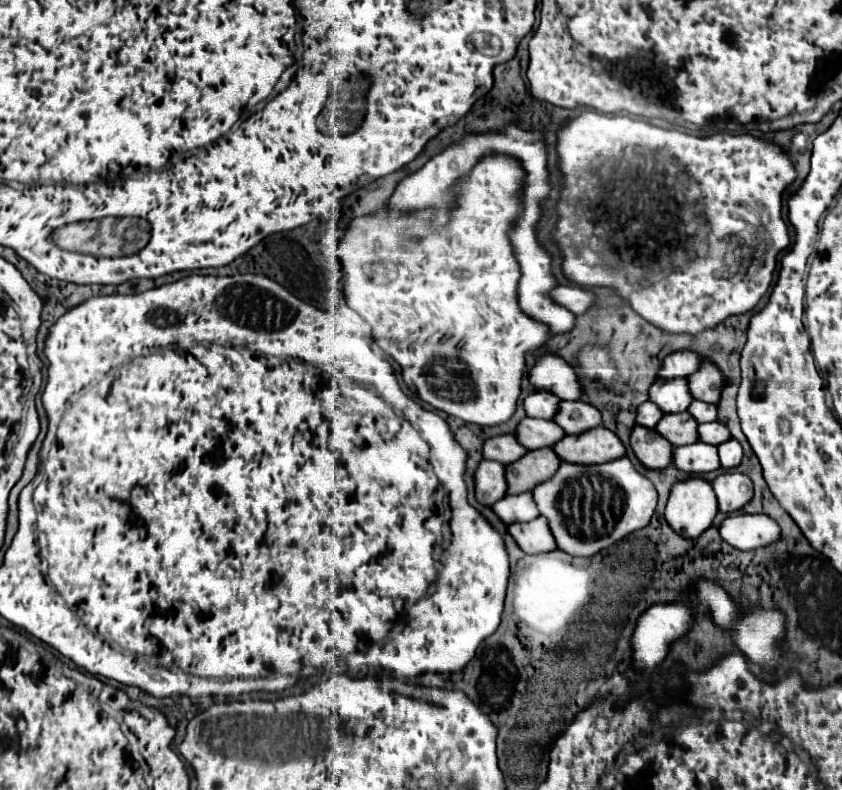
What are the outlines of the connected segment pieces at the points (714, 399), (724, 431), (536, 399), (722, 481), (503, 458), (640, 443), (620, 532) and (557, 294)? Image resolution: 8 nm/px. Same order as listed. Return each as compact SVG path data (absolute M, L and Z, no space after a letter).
M703 361L697 373L693 373L687 381L695 399L701 399L705 403L719 403L721 389L725 385L725 375L717 365L713 365L713 361Z
M721 421L701 423L699 425L699 439L703 443L709 443L709 445L721 445L721 443L731 439L731 433L729 433L727 425L723 425Z
M545 389L533 391L523 401L527 417L539 417L539 419L553 419L559 411L559 403L561 403L561 399Z
M725 471L713 481L713 489L719 501L719 511L741 511L753 497L753 481L737 471Z
M499 435L483 445L483 457L485 459L495 459L505 465L521 459L527 453L527 449L517 441L515 435Z
M635 425L631 433L631 449L649 469L665 469L673 463L673 445L655 429Z
M621 457L601 465L563 463L557 475L533 489L533 499L541 515L549 519L557 547L577 557L589 557L621 541L631 531L643 529L655 511L657 491L653 483L633 467L629 457Z
M559 285L557 289L553 289L553 299L575 315L583 315L595 303L597 295L591 289L579 285Z

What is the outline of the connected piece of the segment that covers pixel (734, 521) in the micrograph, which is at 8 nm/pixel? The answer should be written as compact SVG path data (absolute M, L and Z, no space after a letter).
M763 513L729 515L723 521L719 533L729 545L733 545L735 549L741 549L741 551L767 547L781 539L781 527L777 525L777 521Z

